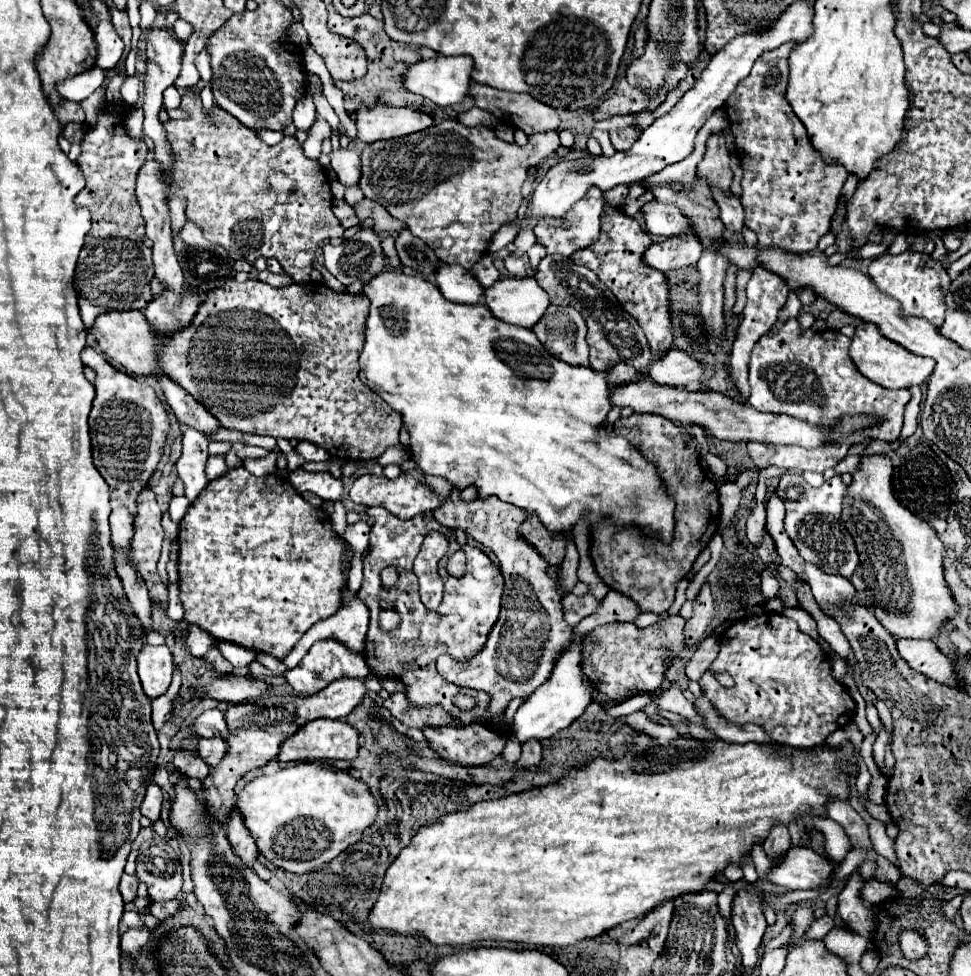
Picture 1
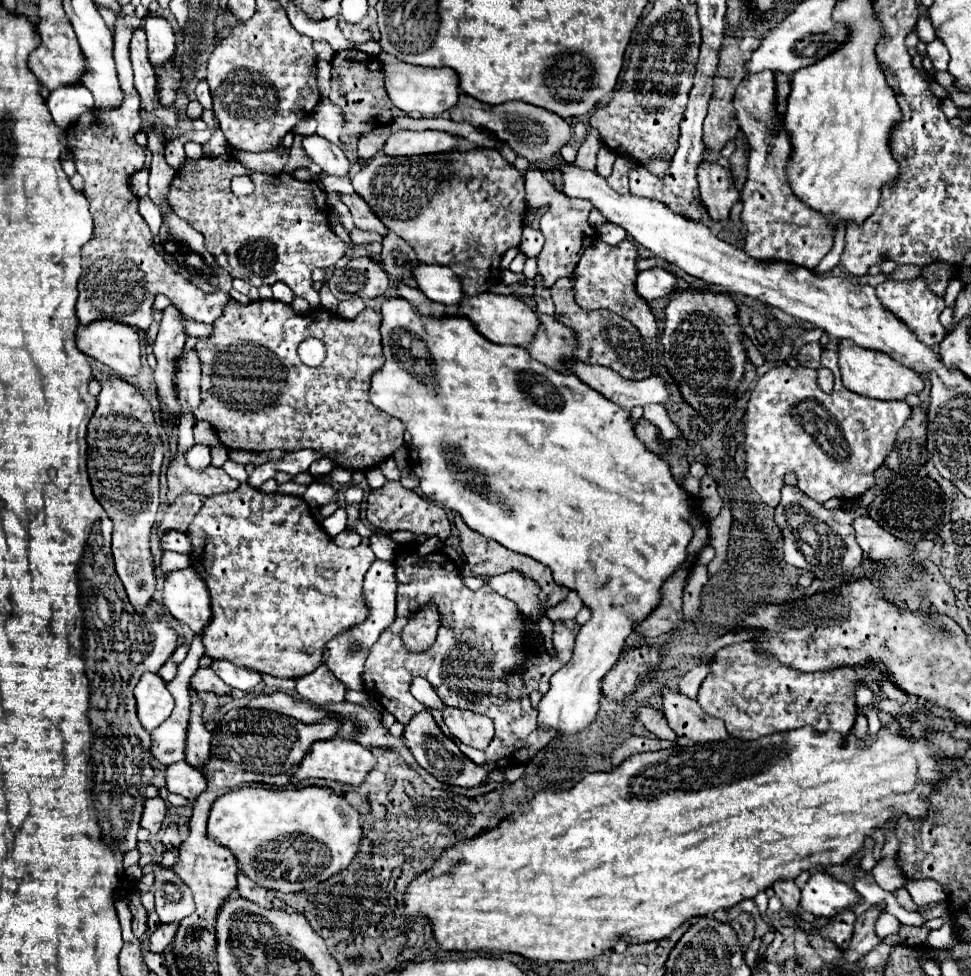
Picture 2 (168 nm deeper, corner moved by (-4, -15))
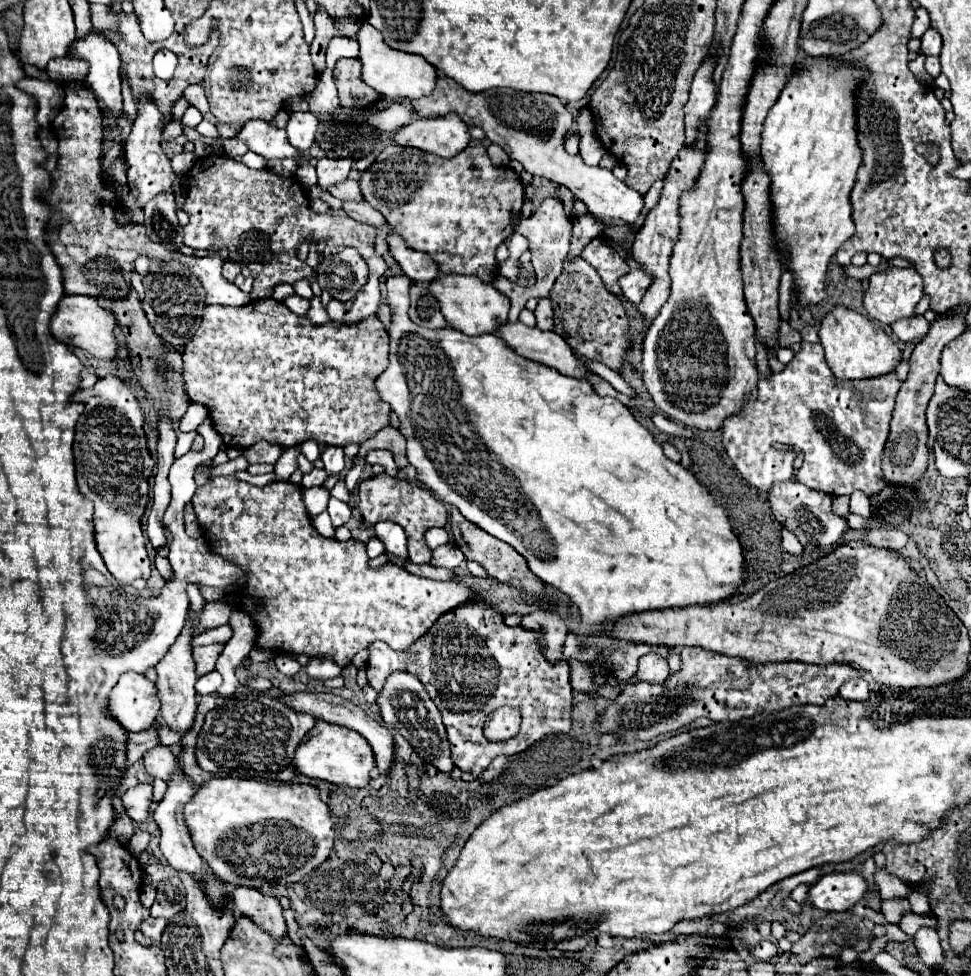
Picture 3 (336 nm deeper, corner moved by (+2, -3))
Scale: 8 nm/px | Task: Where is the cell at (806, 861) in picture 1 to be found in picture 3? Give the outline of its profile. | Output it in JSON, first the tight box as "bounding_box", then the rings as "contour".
{"bounding_box":[808,872,868,912],"contour":[[[834,872],[810,884],[808,902],[826,912],[846,912],[868,890],[866,880],[858,872]]]}

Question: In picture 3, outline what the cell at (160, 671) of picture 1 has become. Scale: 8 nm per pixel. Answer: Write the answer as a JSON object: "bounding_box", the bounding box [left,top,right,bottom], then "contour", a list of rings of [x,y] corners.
{"bounding_box":[108,672,160,732],"contour":[[[126,672],[110,694],[108,710],[128,732],[148,728],[160,712],[158,688],[144,674]]]}

